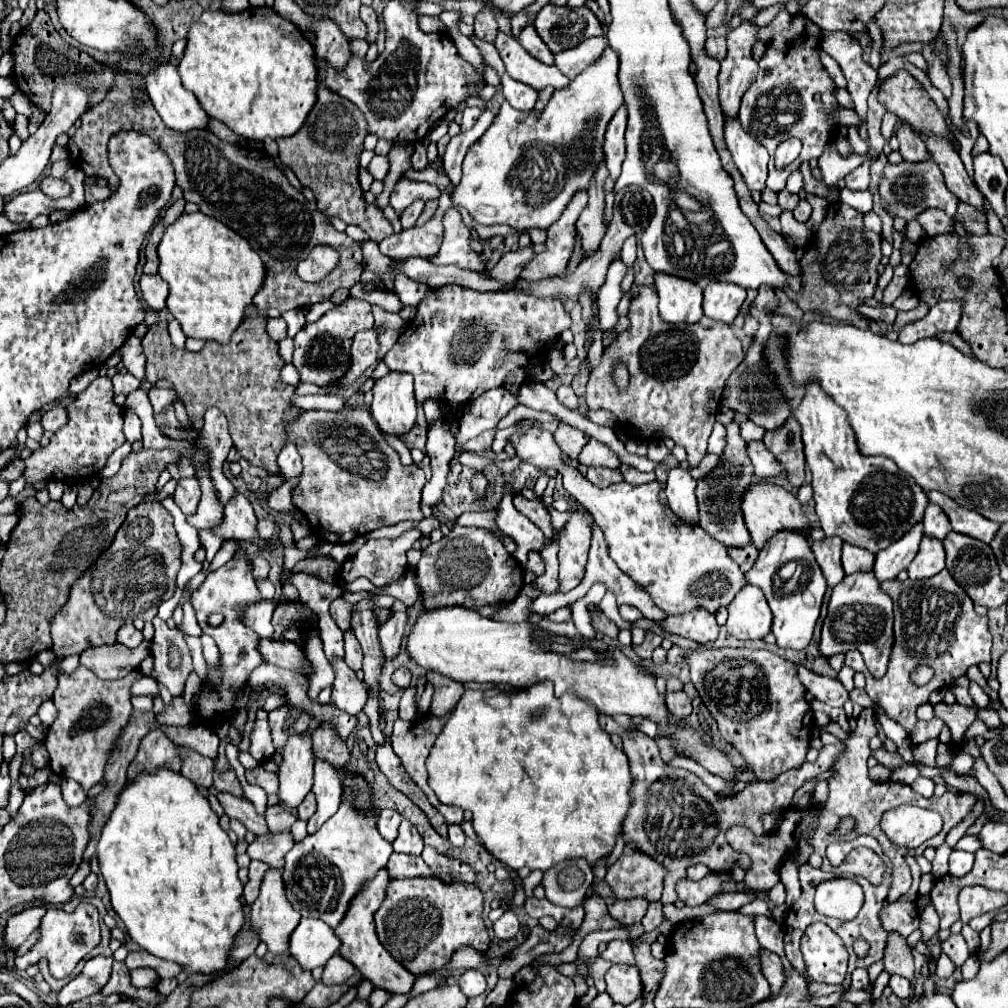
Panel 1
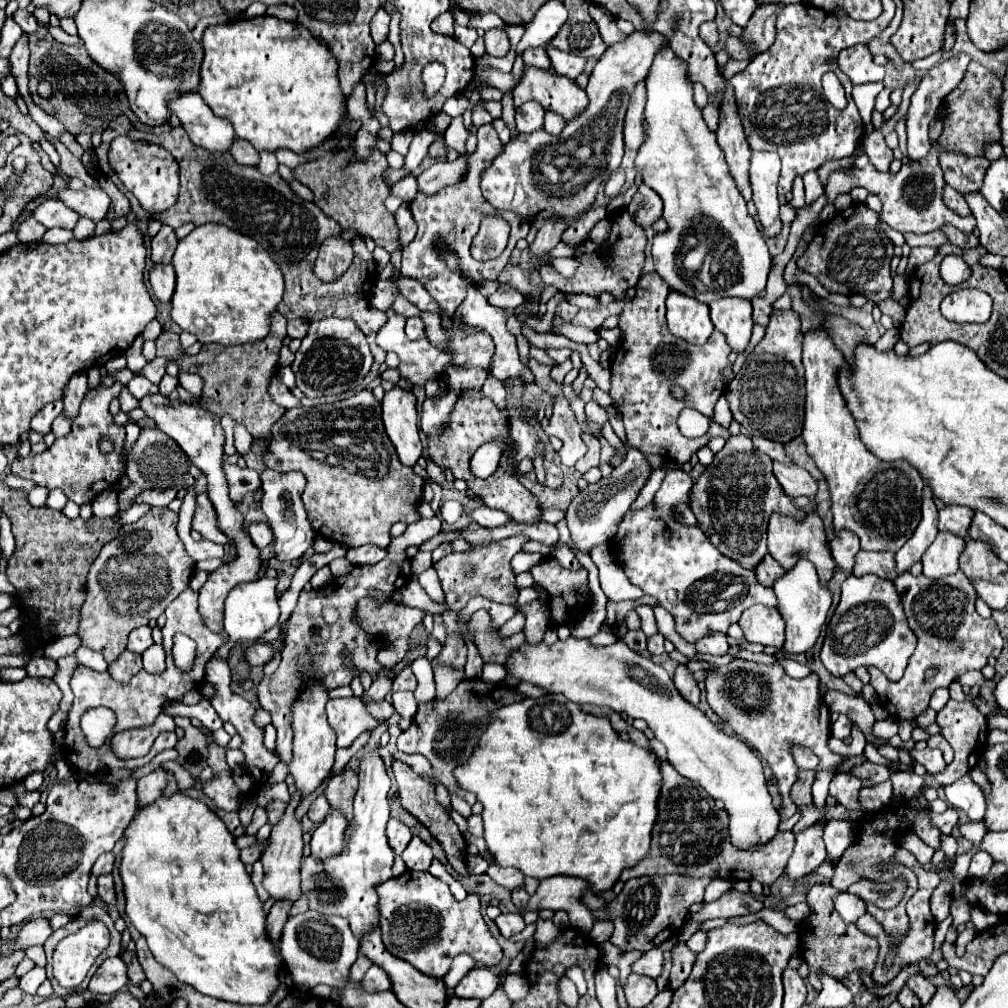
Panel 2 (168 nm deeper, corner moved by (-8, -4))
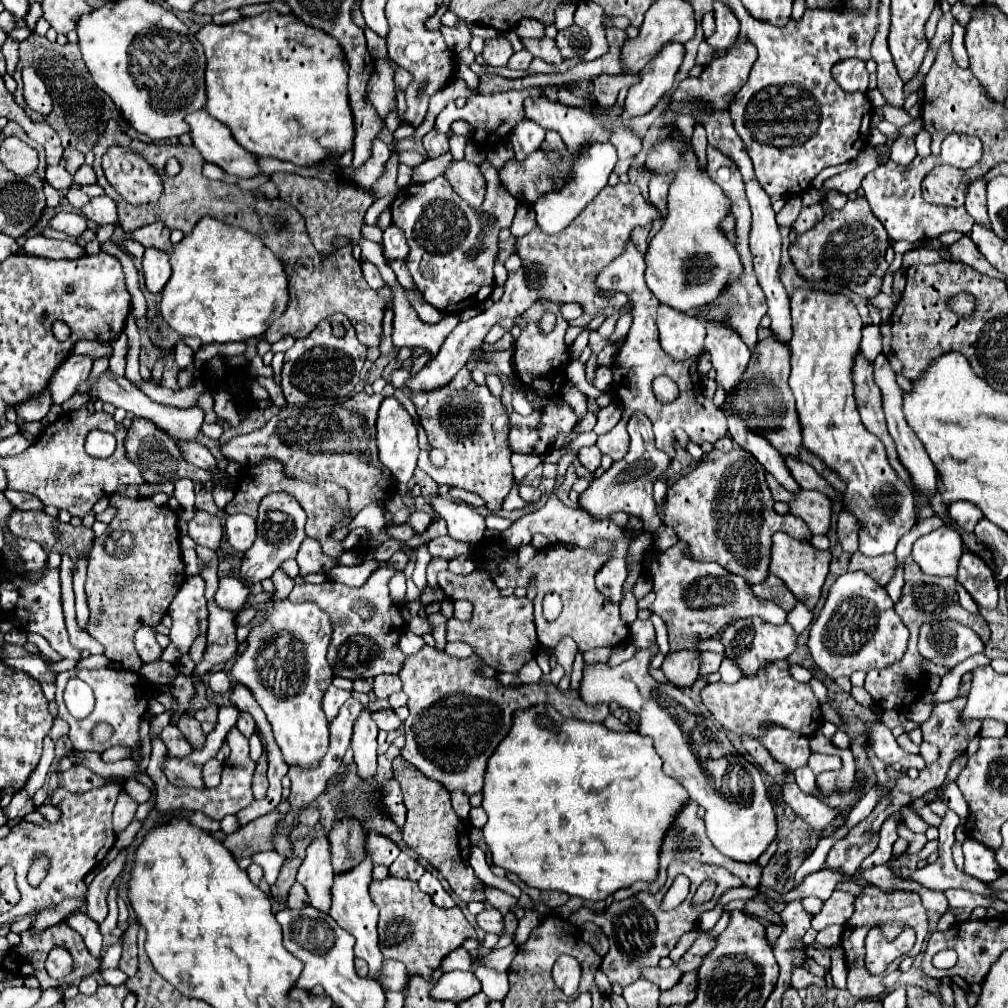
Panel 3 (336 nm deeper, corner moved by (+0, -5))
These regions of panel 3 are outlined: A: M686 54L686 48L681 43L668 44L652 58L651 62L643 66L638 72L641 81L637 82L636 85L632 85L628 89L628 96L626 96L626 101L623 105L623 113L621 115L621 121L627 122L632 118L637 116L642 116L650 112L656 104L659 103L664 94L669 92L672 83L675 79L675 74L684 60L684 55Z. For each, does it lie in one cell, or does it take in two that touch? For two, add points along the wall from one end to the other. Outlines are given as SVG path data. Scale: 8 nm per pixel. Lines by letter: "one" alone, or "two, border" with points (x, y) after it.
A: one

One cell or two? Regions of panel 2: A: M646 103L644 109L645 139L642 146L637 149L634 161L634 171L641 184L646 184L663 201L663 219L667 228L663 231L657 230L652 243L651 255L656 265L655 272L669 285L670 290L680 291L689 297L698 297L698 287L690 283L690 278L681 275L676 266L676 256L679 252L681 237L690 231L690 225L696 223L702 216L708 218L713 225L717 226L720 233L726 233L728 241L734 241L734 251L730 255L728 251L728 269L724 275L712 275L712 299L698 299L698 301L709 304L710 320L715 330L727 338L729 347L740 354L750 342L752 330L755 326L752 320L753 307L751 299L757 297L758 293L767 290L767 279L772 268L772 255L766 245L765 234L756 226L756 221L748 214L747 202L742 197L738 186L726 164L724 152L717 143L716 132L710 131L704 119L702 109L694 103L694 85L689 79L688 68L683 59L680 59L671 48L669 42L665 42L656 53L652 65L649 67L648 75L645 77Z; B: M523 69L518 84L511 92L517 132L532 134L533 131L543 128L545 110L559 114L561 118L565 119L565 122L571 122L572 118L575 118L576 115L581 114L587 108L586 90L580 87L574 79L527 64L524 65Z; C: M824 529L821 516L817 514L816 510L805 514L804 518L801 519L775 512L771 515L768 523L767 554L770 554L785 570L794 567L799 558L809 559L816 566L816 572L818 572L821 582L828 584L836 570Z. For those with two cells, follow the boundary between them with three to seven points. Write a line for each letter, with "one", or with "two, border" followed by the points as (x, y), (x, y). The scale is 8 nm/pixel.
A: two, border (750, 300), (738, 296), (726, 296), (715, 298), (708, 303)
B: two, border (515, 109), (530, 99), (535, 100), (545, 109)
C: one

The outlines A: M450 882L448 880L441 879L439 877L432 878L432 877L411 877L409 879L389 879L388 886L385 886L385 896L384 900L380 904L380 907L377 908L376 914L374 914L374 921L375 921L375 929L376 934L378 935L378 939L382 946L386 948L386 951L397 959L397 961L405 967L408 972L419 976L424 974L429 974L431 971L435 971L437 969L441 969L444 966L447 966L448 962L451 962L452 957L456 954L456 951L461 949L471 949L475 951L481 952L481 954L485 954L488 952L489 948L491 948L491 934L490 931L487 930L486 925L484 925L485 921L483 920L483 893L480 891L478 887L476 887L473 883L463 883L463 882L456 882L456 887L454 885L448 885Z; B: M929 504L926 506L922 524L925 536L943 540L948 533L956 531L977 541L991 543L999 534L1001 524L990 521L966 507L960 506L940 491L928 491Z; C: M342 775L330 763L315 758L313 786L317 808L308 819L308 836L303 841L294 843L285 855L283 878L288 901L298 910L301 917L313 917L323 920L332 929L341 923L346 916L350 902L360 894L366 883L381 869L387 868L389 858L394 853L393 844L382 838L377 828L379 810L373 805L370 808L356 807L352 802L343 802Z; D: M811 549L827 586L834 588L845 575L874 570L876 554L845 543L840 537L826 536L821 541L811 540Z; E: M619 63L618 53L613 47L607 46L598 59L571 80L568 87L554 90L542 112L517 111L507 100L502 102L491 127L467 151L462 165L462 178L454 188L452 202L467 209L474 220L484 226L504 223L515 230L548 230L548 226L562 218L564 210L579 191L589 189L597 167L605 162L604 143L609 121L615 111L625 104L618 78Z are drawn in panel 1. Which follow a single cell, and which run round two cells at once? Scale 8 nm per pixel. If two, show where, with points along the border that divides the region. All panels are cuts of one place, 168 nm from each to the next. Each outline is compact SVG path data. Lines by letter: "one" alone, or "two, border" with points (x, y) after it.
A: one
B: two, border (929, 502), (937, 504), (942, 509), (949, 518), (949, 523), (953, 530)
C: two, border (343, 802), (318, 830), (308, 834)
D: two, border (844, 542), (841, 546), (840, 559), (841, 567), (845, 574)
E: one

